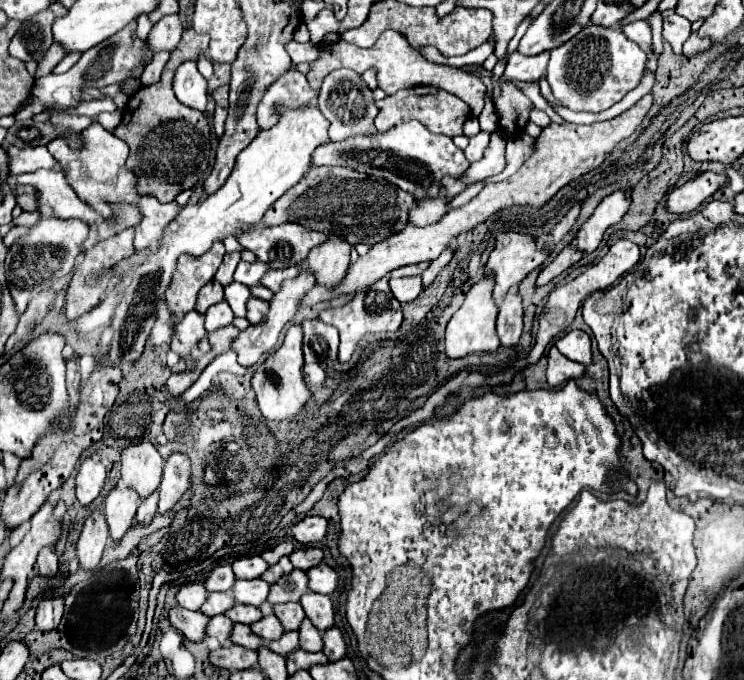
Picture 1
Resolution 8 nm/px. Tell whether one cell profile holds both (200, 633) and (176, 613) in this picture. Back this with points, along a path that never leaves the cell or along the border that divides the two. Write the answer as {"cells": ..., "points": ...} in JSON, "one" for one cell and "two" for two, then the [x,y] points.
{"cells":"one","points":[[188,628]]}

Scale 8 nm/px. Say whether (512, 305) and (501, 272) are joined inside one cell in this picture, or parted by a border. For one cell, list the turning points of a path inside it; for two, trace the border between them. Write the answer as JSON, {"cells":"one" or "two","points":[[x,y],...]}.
{"cells":"two","points":[[498,303],[500,303],[501,300],[503,300],[503,298],[506,295],[509,295],[512,291],[518,290]]}

